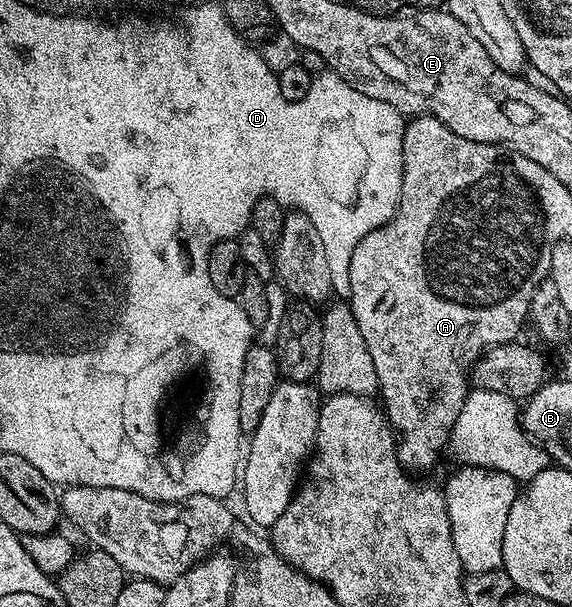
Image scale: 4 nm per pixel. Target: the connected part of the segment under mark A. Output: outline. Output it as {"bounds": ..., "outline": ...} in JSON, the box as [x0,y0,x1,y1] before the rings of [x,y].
{"bounds":[346,115,552,473],"outline":[[[417,115],[409,118],[404,125],[402,161],[404,172],[398,209],[389,223],[374,229],[374,233],[366,233],[366,237],[358,241],[358,249],[354,249],[354,257],[350,257],[350,273],[346,276],[346,283],[354,321],[358,321],[358,329],[362,329],[362,338],[366,341],[366,349],[370,349],[370,357],[374,357],[374,369],[380,382],[378,395],[379,398],[384,398],[382,410],[398,436],[396,455],[405,469],[420,473],[416,471],[434,466],[440,459],[440,450],[449,446],[454,421],[458,421],[458,413],[462,413],[462,405],[470,390],[470,372],[476,360],[488,348],[498,343],[511,343],[519,336],[516,334],[528,319],[534,293],[539,289],[541,281],[549,278],[552,252],[542,238],[545,234],[544,212],[536,215],[532,191],[524,187],[524,179],[536,179],[536,163],[522,157],[522,153],[499,143],[466,141],[466,137],[458,137],[458,133],[442,125],[442,121],[438,121],[433,115]]]}

